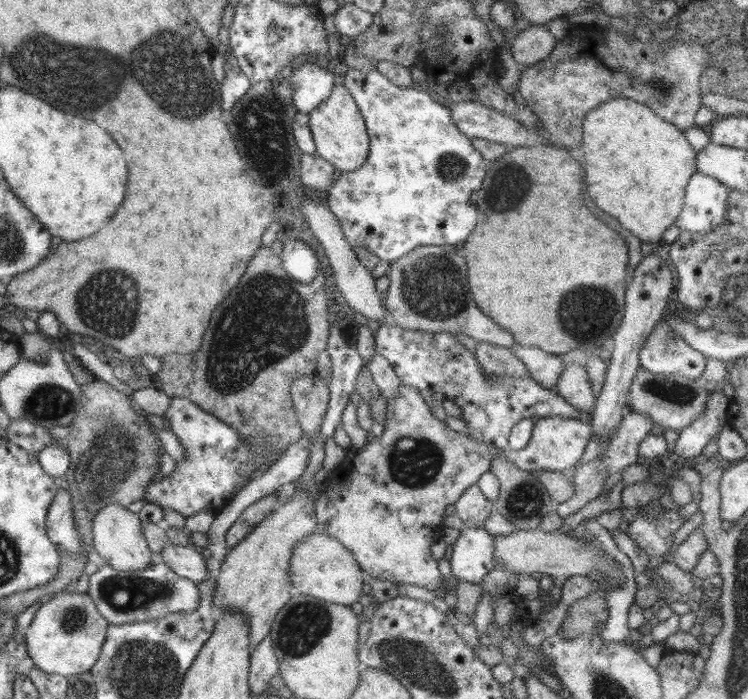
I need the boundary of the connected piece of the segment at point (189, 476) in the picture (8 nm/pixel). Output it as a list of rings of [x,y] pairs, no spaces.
[[[171,397],[164,417],[169,420],[172,432],[184,446],[186,460],[177,462],[176,470],[169,476],[152,482],[145,492],[144,502],[162,509],[172,509],[184,517],[206,509],[216,516],[242,487],[244,477],[250,477],[250,473],[256,471],[250,448],[239,441],[238,434],[229,424],[184,397]]]

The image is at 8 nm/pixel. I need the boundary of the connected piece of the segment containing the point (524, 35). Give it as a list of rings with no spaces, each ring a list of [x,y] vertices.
[[[532,23],[526,30],[518,32],[511,44],[514,60],[527,67],[544,60],[555,49],[558,40],[543,23]]]

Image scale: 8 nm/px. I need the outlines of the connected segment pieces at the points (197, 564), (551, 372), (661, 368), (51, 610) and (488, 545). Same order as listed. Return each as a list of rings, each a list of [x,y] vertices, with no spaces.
[[[170,543],[159,552],[156,559],[170,567],[179,576],[194,582],[196,586],[208,580],[210,571],[207,570],[205,555],[197,547]]]
[[[514,343],[509,348],[529,372],[529,376],[544,388],[554,388],[566,363],[560,355],[544,352],[536,347],[525,347]]]
[[[665,325],[644,340],[644,346],[639,352],[639,363],[646,370],[661,375],[682,375],[689,379],[700,380],[704,372],[707,359],[701,352],[694,351],[689,344],[684,343],[680,338],[671,338],[672,334]]]
[[[56,593],[51,599],[42,603],[27,626],[25,643],[33,663],[50,674],[61,674],[68,677],[88,672],[101,653],[101,646],[107,635],[109,622],[97,611],[93,600],[85,594]]]
[[[484,528],[460,529],[449,561],[455,579],[482,584],[483,576],[495,569],[495,561],[494,539],[490,533]]]

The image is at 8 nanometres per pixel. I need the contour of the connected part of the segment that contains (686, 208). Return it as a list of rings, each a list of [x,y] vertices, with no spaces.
[[[694,173],[685,188],[684,204],[675,223],[681,230],[707,233],[725,221],[730,188],[704,173]]]

